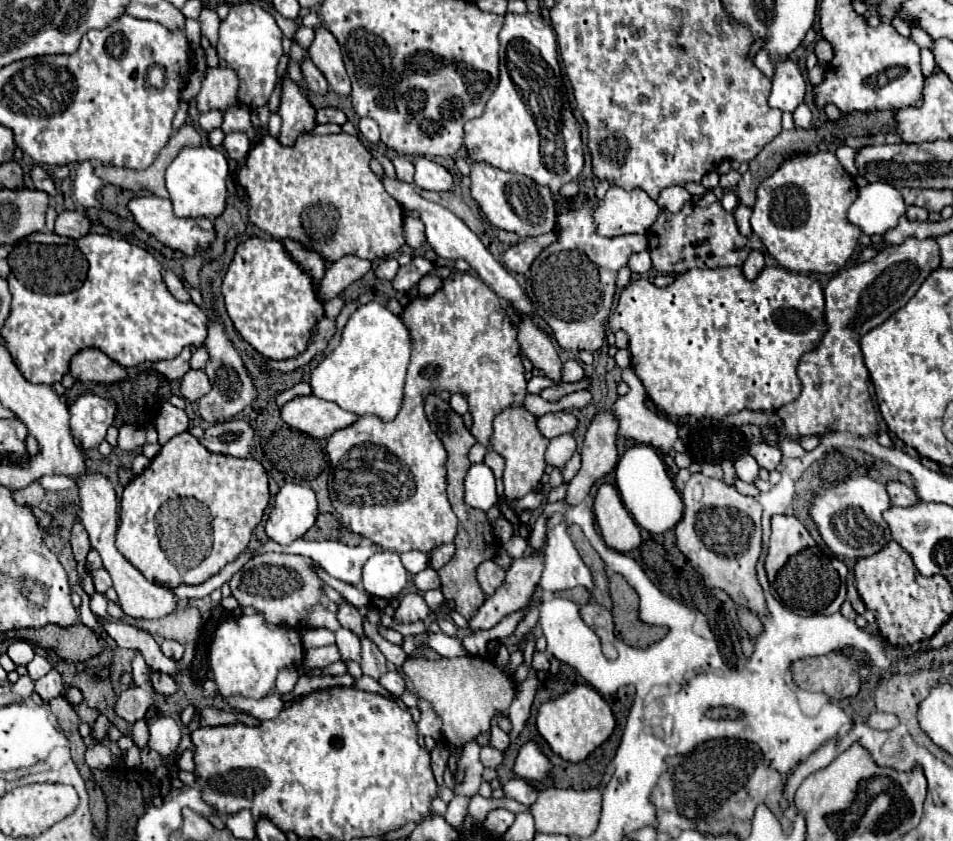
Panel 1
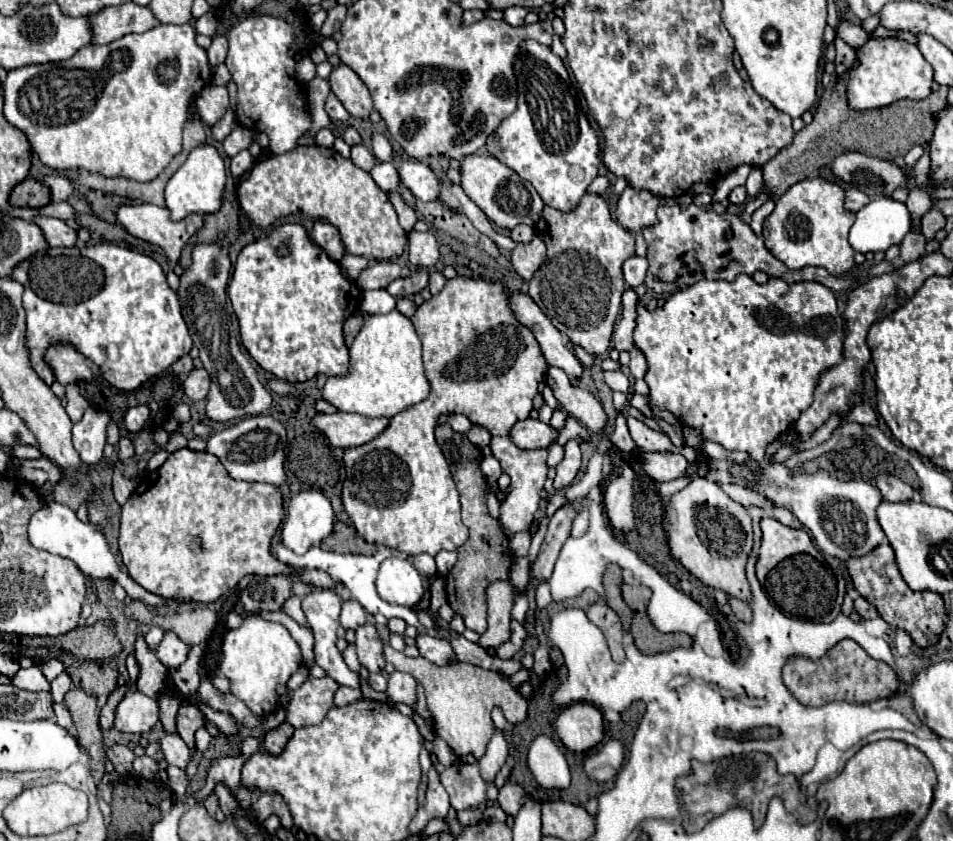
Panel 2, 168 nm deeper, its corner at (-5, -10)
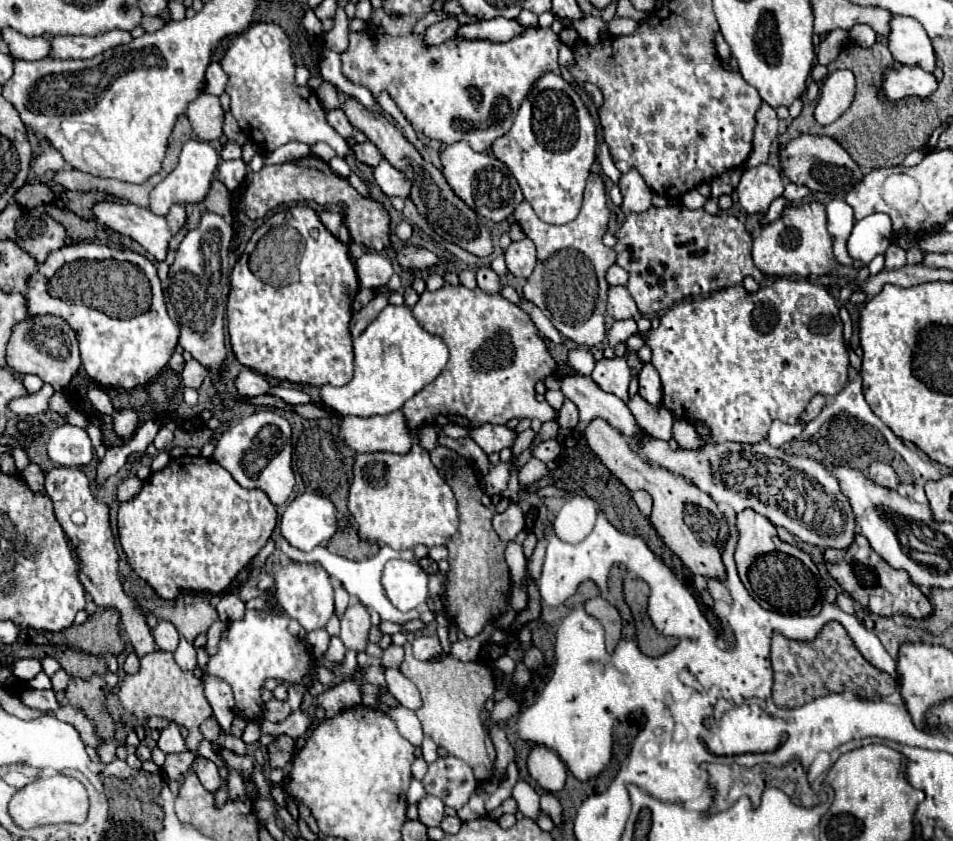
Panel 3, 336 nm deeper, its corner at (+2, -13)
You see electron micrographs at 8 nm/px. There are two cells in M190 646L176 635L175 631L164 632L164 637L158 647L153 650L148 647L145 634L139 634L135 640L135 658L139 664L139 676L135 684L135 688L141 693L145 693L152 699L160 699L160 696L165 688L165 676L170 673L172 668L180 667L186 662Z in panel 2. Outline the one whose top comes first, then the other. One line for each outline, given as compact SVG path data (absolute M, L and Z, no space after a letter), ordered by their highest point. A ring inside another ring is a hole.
M175 631L164 632L164 637L158 647L155 649L158 660L162 662L164 667L168 670L180 667L182 663L186 662L190 646L176 635Z
M145 634L136 636L135 658L138 660L140 672L134 687L152 699L160 699L165 688L165 676L170 670L158 660L155 650L148 647Z

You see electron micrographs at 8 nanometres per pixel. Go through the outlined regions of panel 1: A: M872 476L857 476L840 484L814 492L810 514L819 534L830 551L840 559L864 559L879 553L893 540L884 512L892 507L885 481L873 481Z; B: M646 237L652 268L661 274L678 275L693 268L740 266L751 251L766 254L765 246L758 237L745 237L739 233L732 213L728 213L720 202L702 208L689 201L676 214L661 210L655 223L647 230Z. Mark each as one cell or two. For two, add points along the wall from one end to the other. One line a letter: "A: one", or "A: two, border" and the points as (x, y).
A: one
B: one

